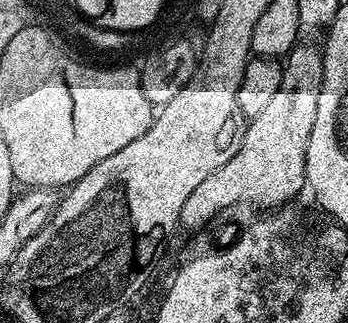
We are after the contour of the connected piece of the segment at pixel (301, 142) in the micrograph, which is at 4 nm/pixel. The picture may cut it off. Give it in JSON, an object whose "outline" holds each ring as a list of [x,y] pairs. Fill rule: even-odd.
{"outline":[[[301,41],[289,50],[283,59],[279,89],[269,104],[246,122],[243,141],[235,157],[219,165],[219,169],[187,197],[181,214],[182,228],[201,227],[232,207],[283,207],[292,204],[301,190],[306,190],[307,141],[311,141],[311,129],[319,109],[324,68],[325,57],[320,46],[312,47],[309,41]]]}

